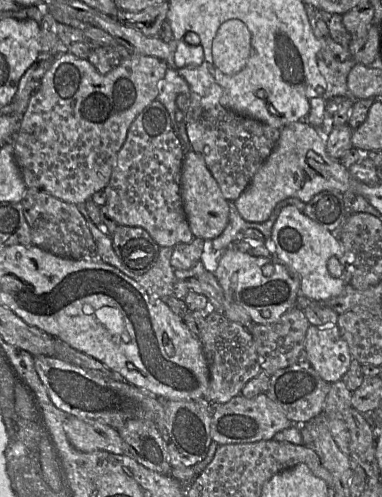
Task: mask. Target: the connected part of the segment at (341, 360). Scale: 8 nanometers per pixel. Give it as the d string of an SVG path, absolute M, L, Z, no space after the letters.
M310 324L304 349L310 365L329 384L342 380L353 359L337 324Z

